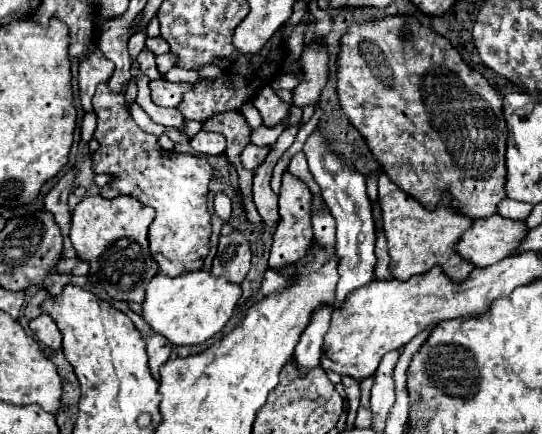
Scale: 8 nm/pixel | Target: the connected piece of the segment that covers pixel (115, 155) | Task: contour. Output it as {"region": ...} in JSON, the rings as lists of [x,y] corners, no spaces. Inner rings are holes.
{"region":[[[100,84],[92,98],[94,112],[98,116],[98,128],[94,138],[100,142],[100,148],[92,156],[92,170],[96,174],[112,174],[114,178],[106,184],[100,194],[106,198],[116,198],[120,194],[132,196],[142,204],[148,204],[156,210],[156,218],[150,224],[148,244],[150,254],[160,266],[160,254],[178,264],[180,270],[198,270],[202,260],[210,250],[212,234],[211,213],[206,206],[208,182],[212,178],[212,168],[204,158],[176,154],[164,156],[162,148],[156,144],[158,136],[142,132],[132,116],[124,108],[122,94],[108,94],[108,86]]]}

